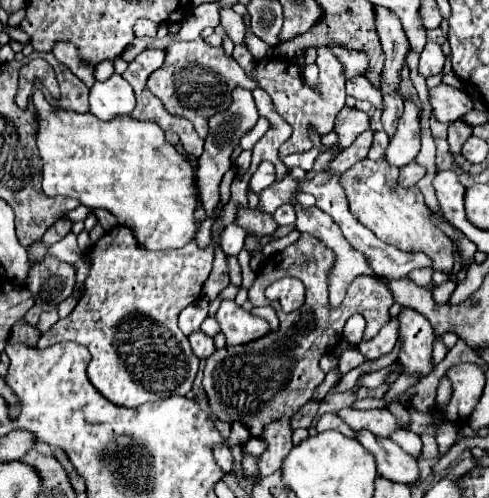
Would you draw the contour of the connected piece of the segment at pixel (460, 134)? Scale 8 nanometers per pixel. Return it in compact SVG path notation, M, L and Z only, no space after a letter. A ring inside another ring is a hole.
M456 120L456 122L452 122L450 128L448 128L450 152L452 152L454 156L458 156L462 144L464 144L470 136L472 136L472 126L470 126L470 124L466 124L464 120Z

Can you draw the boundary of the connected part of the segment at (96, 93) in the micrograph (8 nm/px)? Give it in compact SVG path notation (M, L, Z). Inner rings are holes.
M112 74L106 82L96 82L90 90L90 112L100 120L132 114L134 108L134 92L120 74Z

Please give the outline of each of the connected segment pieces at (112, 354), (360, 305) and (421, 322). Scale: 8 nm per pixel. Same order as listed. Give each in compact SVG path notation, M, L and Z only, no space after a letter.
M116 226L108 230L86 252L86 260L90 262L90 272L84 280L84 294L78 300L78 306L68 318L58 320L46 334L40 336L38 348L48 348L54 342L62 340L84 344L92 354L88 366L90 382L104 398L118 406L136 408L152 400L168 398L170 394L186 396L192 390L192 382L196 378L200 360L198 356L194 356L188 344L188 336L178 328L178 314L202 294L202 286L212 270L212 244L206 250L202 250L192 240L180 250L150 252L136 244L136 238L130 228Z
M302 234L296 244L270 256L262 264L254 284L250 286L248 298L252 300L252 304L268 306L270 302L264 296L264 290L284 276L298 276L302 280L306 288L306 304L290 314L278 310L282 324L278 332L270 332L268 336L250 344L226 346L222 350L216 350L206 360L204 390L208 394L212 412L220 420L240 420L250 428L252 436L268 440L268 450L258 462L260 478L280 470L286 452L290 452L292 448L290 418L312 398L316 386L322 384L326 374L320 370L318 360L328 352L328 348L332 352L340 340L340 332L336 332L332 326L344 326L350 316L361 314L369 327L369 335L365 335L365 340L369 340L390 320L388 310L394 304L392 292L380 280L368 276L356 278L348 288L344 302L338 308L332 308L328 302L328 272L332 264L334 252L330 252L326 244L310 234Z
M402 308L398 320L400 320L400 338L404 342L398 360L404 366L404 374L424 378L434 370L432 364L432 342L436 338L434 330L422 314L410 308Z

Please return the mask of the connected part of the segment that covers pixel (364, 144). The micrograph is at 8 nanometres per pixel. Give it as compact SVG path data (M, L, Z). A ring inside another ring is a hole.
M362 132L332 164L332 172L336 174L342 174L346 172L348 168L352 168L356 162L364 160L368 150L370 150L370 144L372 144L372 132Z

